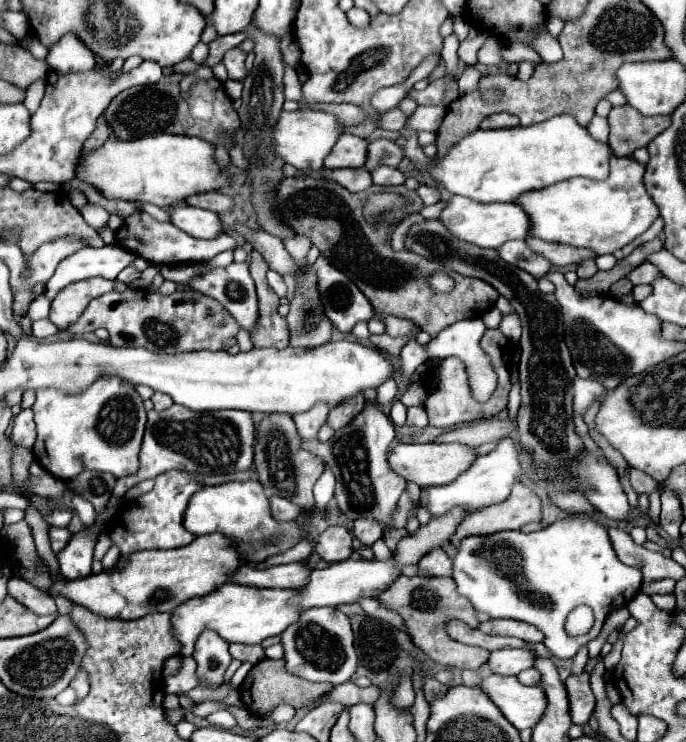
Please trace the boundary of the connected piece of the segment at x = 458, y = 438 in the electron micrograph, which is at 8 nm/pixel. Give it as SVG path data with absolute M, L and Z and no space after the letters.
M483 419L475 421L475 425L465 425L451 429L437 437L437 443L463 443L469 447L479 447L489 441L501 441L515 431L513 419Z

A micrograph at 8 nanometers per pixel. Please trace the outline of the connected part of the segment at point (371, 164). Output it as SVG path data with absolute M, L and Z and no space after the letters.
M379 139L369 143L369 155L367 155L367 163L365 169L375 169L377 165L389 165L389 167L397 167L399 161L403 159L403 151L399 145L395 145L389 139Z

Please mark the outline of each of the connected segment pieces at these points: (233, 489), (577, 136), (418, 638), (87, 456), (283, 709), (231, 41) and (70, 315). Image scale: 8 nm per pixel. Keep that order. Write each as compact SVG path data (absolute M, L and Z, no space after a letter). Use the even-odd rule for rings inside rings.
M253 479L243 481L243 483L231 481L231 483L199 489L193 495L193 499L189 499L189 507L185 509L185 515L183 515L183 525L193 535L223 533L231 537L247 561L263 561L275 553L287 551L289 547L293 547L299 539L307 537L309 533L307 523L293 523L293 521L279 523L271 519L269 499L263 493L261 483ZM273 537L279 537L279 545L269 543Z
M555 115L543 123L493 129L467 135L441 159L433 159L431 177L447 191L479 203L517 201L523 193L545 189L571 177L607 179L613 151L607 143L595 141L573 115Z
M399 577L387 591L383 591L383 597L379 595L377 599L403 617L411 641L429 657L433 657L433 661L447 667L479 669L489 659L489 651L457 643L447 635L445 627L451 619L459 619L469 627L479 627L475 609L457 593L455 581L451 577Z
M103 375L79 395L65 395L55 389L39 389L33 411L37 423L37 441L33 445L33 453L37 461L43 465L43 469L47 469L57 479L69 481L83 469L113 473L115 477L127 477L139 469L139 449L143 441L147 413L143 407L143 399L135 391L135 387L123 381L121 377Z
M281 705L281 707L273 709L273 713L269 713L267 719L271 719L273 723L285 723L285 721L289 721L293 715L295 715L295 709L293 709L293 707Z
M245 32L221 35L221 37L217 37L215 41L211 41L211 45L209 45L209 57L207 57L207 61L205 61L203 65L209 65L209 67L217 65L217 63L221 61L221 57L225 55L225 51L229 51L231 47L241 45L246 38L247 36Z
M91 277L91 279L83 279L83 281L67 285L53 299L49 319L59 329L65 329L67 325L71 325L85 311L87 303L91 299L95 299L95 297L107 293L107 291L113 291L115 285L121 285L121 291L125 289L125 285L121 281L107 281L103 277Z

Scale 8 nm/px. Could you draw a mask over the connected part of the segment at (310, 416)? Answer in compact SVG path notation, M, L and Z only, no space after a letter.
M315 405L315 407L313 407L311 411L307 411L307 413L297 413L297 415L293 415L299 435L301 435L303 439L317 439L317 433L319 433L321 425L327 421L327 413L329 413L329 407Z

